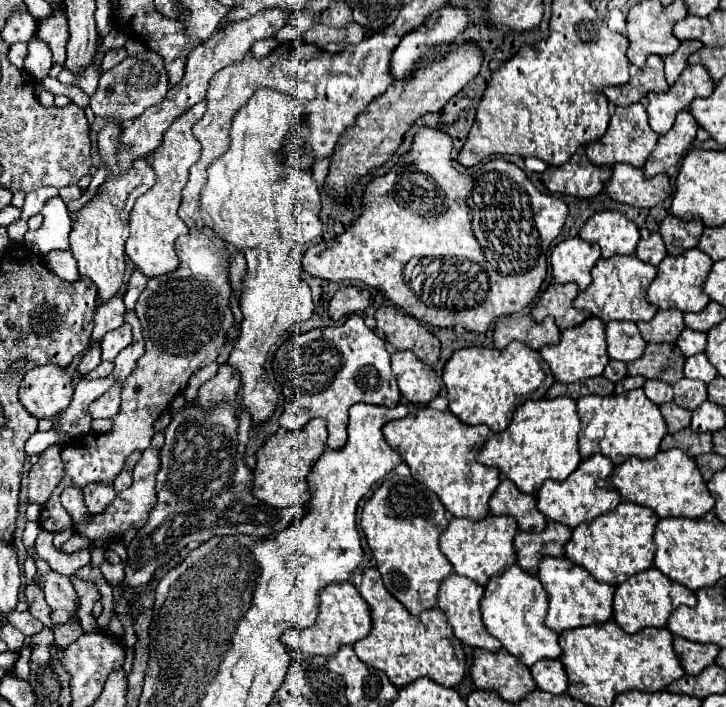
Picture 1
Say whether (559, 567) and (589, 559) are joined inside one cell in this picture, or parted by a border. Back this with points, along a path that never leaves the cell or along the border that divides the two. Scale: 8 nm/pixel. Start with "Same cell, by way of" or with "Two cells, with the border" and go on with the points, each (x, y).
Two cells, with the border (565, 556), (570, 561), (581, 565), (588, 573), (592, 574), (594, 579), (615, 586)

